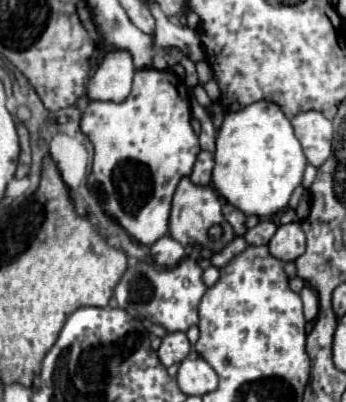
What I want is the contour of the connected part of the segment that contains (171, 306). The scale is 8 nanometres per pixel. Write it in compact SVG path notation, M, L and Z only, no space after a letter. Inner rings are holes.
M197 255L185 257L175 269L159 269L153 263L135 263L129 267L115 289L119 307L129 311L129 315L139 319L155 319L167 331L187 331L191 325L199 323L197 307L207 291L203 279L203 269L197 263Z

